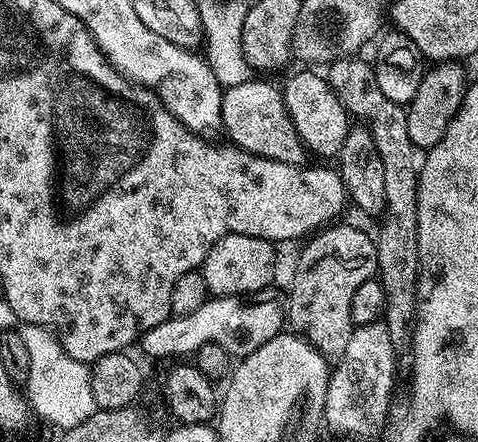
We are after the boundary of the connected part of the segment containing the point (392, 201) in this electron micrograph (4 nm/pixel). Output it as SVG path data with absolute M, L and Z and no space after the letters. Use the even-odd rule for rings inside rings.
M359 59L332 61L326 70L327 82L333 87L337 99L347 108L352 118L358 119L367 126L373 135L373 143L377 143L377 155L381 155L381 164L385 171L385 205L378 218L379 230L374 230L373 240L377 251L377 280L385 291L382 320L389 327L389 335L395 346L399 347L408 340L415 319L415 288L419 278L419 256L417 255L417 187L421 168L421 150L409 139L409 123L404 106L393 103L377 87L377 75L370 64Z

